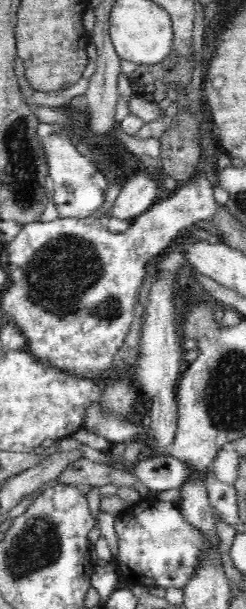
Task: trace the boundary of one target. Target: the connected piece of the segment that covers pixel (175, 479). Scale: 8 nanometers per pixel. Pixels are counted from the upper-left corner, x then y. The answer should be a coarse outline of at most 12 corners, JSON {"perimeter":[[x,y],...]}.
{"perimeter":[[172,454],[138,461],[134,474],[157,492],[181,489],[192,466]]}

